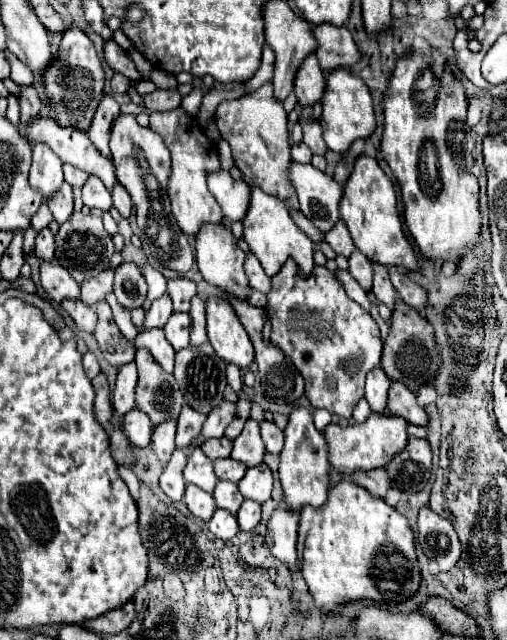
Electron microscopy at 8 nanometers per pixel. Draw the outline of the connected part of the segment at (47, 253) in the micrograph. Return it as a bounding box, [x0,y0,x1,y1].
[35,229,53,261]

